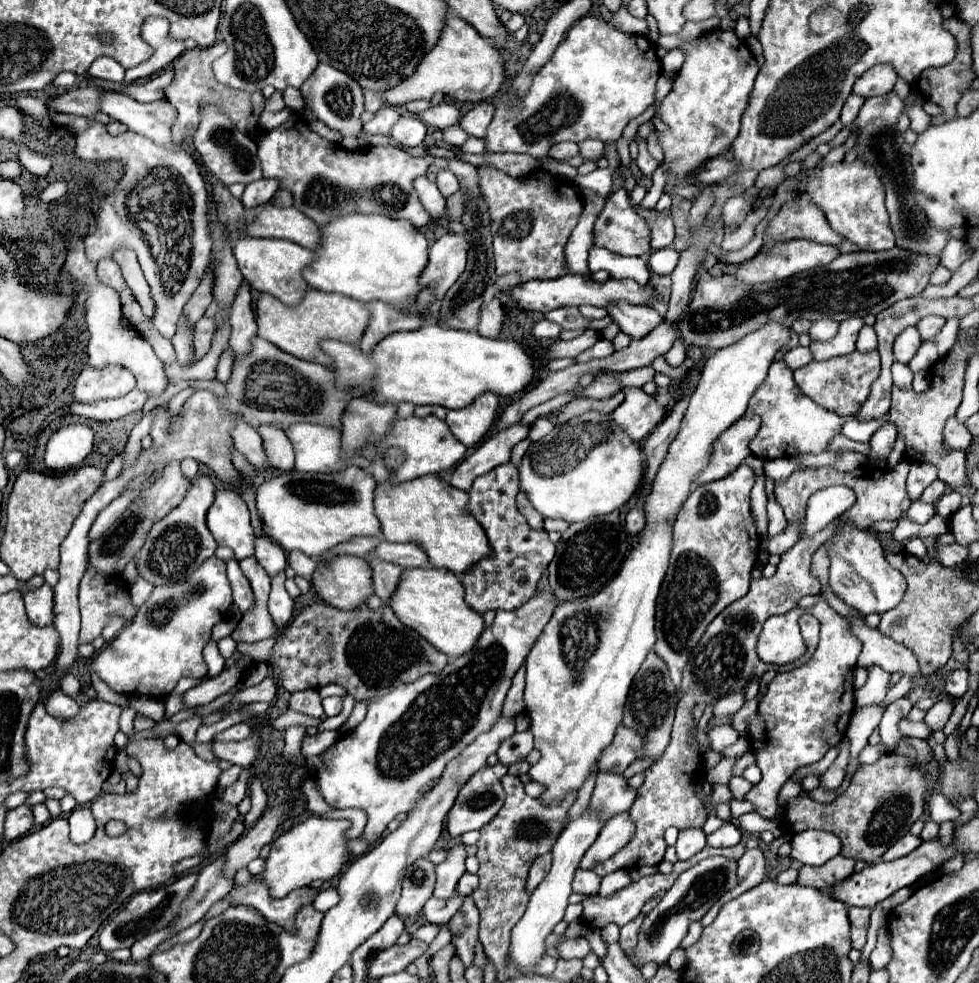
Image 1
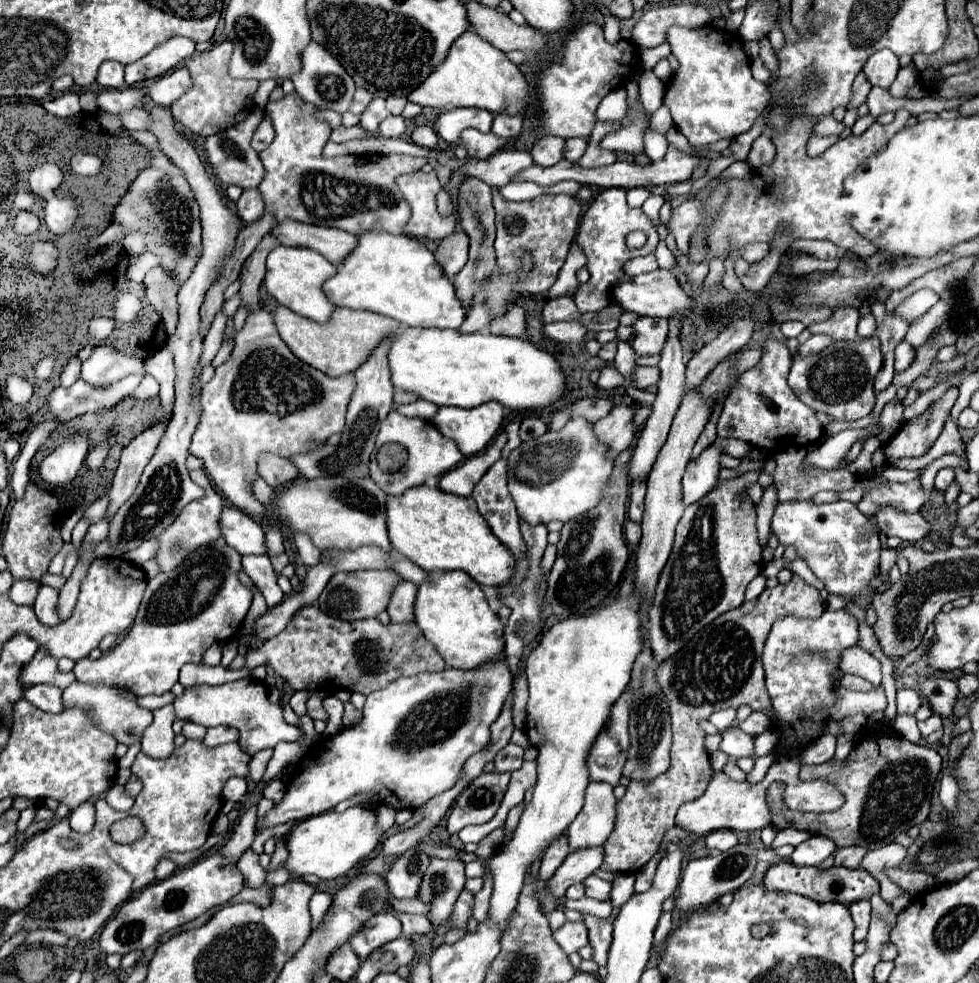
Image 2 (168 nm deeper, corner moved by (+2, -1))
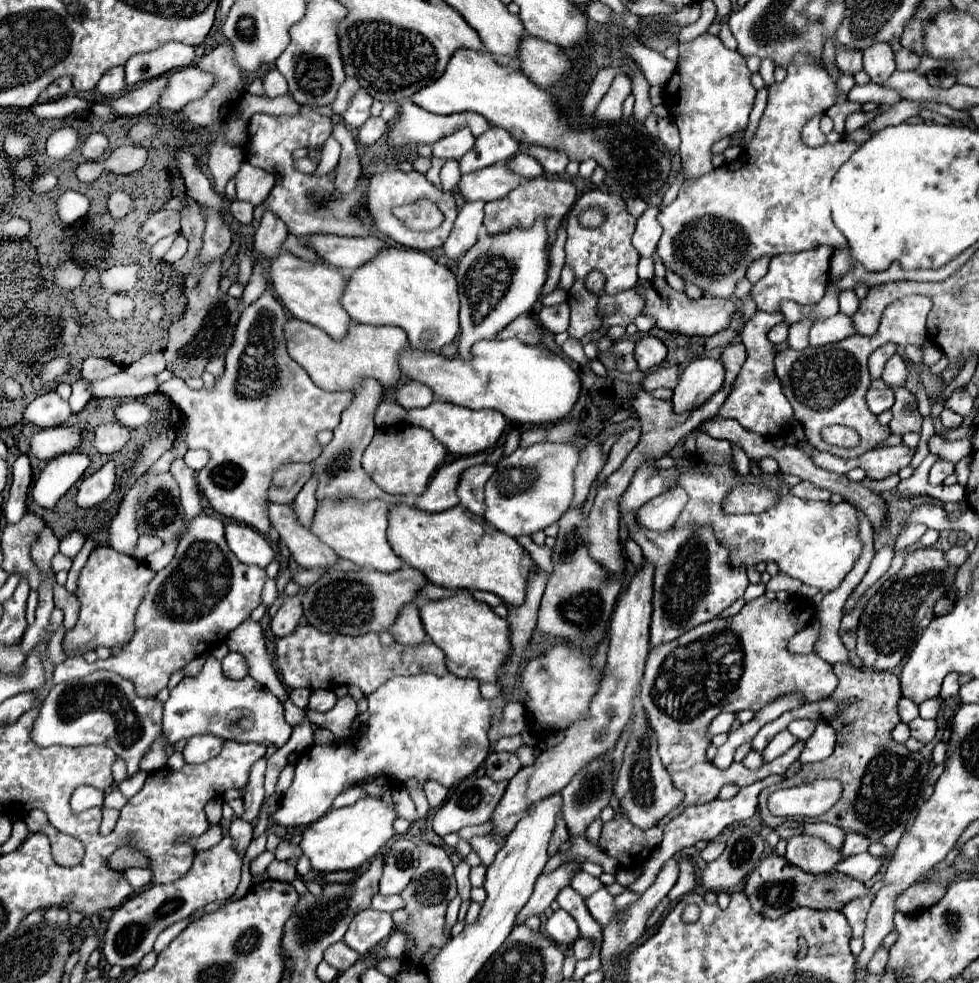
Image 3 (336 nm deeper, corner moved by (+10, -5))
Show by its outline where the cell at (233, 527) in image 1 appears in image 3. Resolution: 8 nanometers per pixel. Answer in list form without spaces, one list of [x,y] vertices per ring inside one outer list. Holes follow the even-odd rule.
[[[230,522],[224,526],[224,532],[230,550],[242,564],[256,564],[260,568],[266,568],[272,562],[274,550],[270,542],[254,528],[246,524]]]

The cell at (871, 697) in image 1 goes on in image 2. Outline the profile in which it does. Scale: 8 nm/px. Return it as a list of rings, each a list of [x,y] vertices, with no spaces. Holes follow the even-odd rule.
[[[858,646],[844,650],[844,654],[840,658],[840,670],[844,674],[856,674],[856,676],[872,682],[874,686],[880,684],[880,662]]]

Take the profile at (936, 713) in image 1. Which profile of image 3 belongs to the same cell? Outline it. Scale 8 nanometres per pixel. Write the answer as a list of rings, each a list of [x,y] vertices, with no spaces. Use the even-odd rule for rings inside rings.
[[[916,718],[916,720],[912,720],[908,726],[910,726],[912,736],[914,736],[916,740],[930,742],[930,740],[936,736],[936,720],[924,720],[924,718]]]

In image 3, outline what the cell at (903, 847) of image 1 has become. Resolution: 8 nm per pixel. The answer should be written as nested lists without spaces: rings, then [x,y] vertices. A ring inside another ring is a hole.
[[[864,852],[838,862],[836,870],[844,872],[856,880],[862,880],[864,883],[866,880],[872,880],[880,872],[882,866],[884,866],[884,858],[878,858],[878,856],[872,856],[870,852]]]

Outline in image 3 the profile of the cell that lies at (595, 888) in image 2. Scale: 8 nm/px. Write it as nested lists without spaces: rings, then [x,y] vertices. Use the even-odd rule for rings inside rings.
[[[604,886],[586,898],[586,908],[602,926],[606,926],[610,918],[618,914],[618,910],[614,908],[614,896]]]

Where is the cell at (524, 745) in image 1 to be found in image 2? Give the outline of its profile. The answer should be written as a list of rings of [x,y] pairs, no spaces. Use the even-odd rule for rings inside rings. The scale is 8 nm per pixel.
[[[508,744],[504,746],[504,750],[500,750],[494,758],[494,764],[496,764],[496,770],[498,772],[514,772],[522,766],[522,756],[524,756],[524,748],[522,746],[516,746],[516,744]]]

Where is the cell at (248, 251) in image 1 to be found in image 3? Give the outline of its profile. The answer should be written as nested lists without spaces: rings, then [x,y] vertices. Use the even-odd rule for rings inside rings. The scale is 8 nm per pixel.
[[[280,252],[274,260],[270,260],[268,268],[268,282],[278,296],[280,304],[298,320],[304,320],[312,326],[322,328],[332,338],[342,338],[348,330],[348,322],[352,318],[340,306],[340,294],[344,290],[344,276],[322,262],[308,262],[298,258],[292,252]]]

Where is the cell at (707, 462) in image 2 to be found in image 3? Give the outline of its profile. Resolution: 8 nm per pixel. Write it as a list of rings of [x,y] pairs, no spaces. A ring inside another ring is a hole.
[[[672,488],[672,490],[666,490],[664,494],[652,498],[650,502],[646,502],[638,510],[636,516],[644,528],[664,532],[664,530],[674,526],[676,518],[680,516],[680,512],[686,506],[686,502],[688,502],[686,490],[684,488]]]

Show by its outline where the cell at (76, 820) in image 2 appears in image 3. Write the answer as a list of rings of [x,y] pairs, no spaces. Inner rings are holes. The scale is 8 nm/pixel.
[[[80,786],[70,798],[70,806],[74,814],[80,814],[92,806],[102,806],[102,802],[104,802],[104,792],[92,786]]]

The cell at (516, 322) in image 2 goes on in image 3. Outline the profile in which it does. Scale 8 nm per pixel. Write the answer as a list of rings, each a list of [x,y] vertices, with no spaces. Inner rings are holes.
[[[522,314],[516,320],[512,320],[504,330],[498,332],[498,340],[506,340],[506,338],[520,338],[524,344],[538,344],[542,336],[542,328],[540,324],[536,324],[530,316]]]

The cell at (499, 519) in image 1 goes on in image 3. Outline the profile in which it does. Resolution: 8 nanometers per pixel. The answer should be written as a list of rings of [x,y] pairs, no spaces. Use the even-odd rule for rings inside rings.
[[[490,464],[472,466],[462,474],[458,484],[460,504],[478,516],[484,516],[484,486],[492,476],[492,472],[494,472],[494,466]]]

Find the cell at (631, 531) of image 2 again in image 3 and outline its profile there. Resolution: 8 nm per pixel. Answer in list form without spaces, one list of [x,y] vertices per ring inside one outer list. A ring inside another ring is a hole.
[[[628,538],[628,540],[624,542],[624,552],[626,552],[628,560],[630,560],[634,566],[640,566],[640,562],[644,562],[642,550],[640,550],[640,546],[638,546],[632,538]]]

